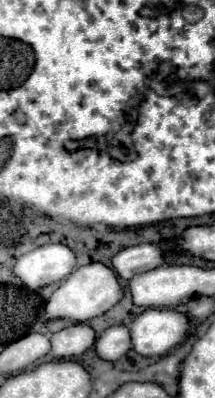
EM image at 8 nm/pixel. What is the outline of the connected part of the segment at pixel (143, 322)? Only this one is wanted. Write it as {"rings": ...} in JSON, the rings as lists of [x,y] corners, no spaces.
{"rings":[[[146,309],[130,325],[132,349],[142,357],[162,357],[184,341],[188,319],[172,309]]]}

